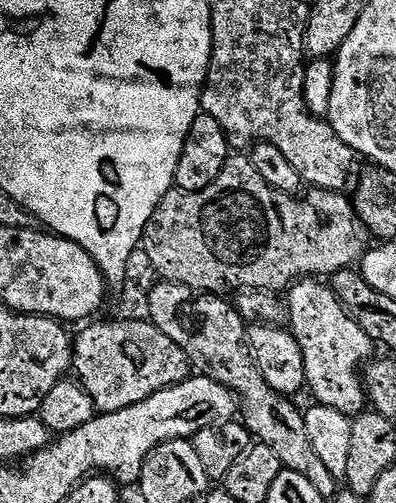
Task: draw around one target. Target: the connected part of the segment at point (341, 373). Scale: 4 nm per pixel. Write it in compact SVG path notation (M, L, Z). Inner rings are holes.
M317 278L296 281L287 292L287 324L299 342L307 392L314 396L314 401L346 414L362 411L366 407L367 397L359 369L374 355L375 342L367 330L363 330L363 326L351 318L332 287Z

